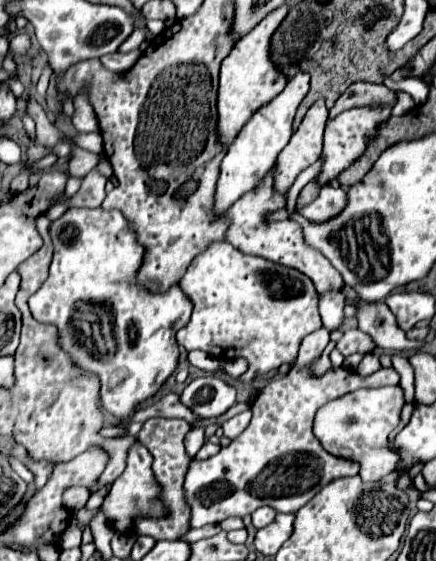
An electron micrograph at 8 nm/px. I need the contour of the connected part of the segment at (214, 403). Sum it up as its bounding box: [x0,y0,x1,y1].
[184,376,236,418]

